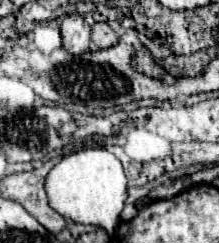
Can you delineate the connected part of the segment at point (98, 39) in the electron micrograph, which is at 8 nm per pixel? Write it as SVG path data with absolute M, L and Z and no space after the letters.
M97 22L97 24L93 26L91 40L93 40L93 46L95 46L95 48L109 48L109 46L113 46L119 38L117 38L117 34L113 32L113 28L111 28L109 24Z

